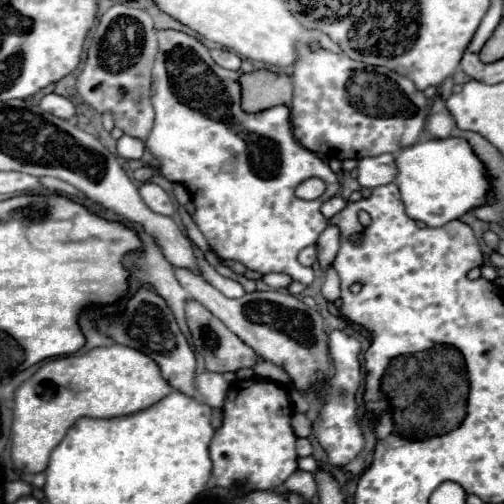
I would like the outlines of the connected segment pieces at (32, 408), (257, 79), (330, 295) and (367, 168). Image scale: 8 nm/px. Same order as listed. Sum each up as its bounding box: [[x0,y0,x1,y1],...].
[[11,344,173,488],[239,70,293,112],[323,268,339,302],[357,154,397,188]]

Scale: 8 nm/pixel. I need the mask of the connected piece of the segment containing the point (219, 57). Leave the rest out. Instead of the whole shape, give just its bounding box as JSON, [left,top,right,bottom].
[211,50,241,70]

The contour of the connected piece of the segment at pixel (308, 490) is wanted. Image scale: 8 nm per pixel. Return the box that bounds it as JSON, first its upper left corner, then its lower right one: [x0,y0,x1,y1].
[283,470,317,500]

